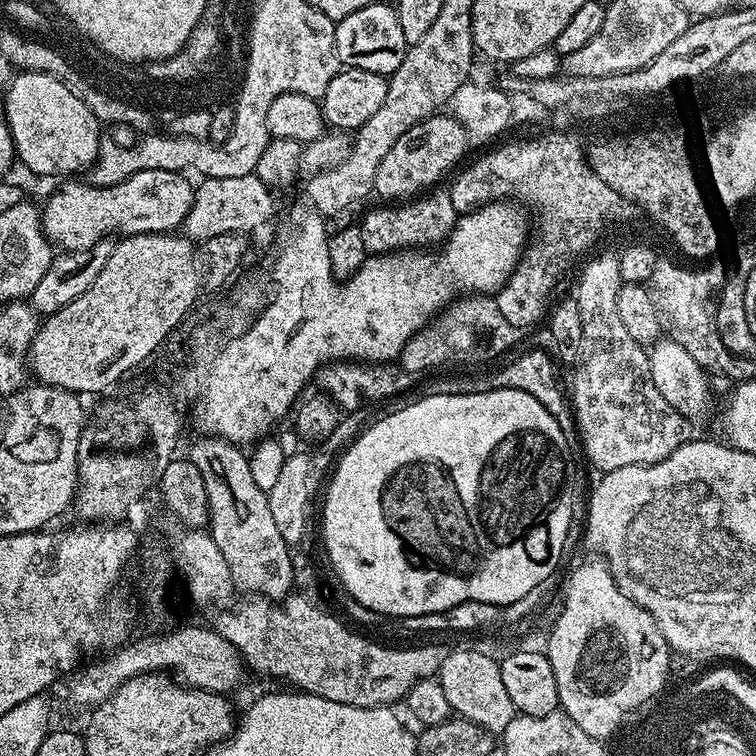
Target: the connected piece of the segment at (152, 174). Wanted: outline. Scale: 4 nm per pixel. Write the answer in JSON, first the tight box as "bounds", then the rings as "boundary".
{"bounds":[42,170,196,252],"boundary":[[[142,170],[118,182],[113,188],[98,188],[91,182],[61,183],[64,185],[42,204],[44,235],[57,249],[65,252],[85,252],[88,248],[93,248],[98,241],[115,237],[115,232],[120,232],[121,237],[151,232],[175,233],[190,214],[190,208],[196,198],[193,181],[188,181],[188,178],[187,175],[170,170]]]}

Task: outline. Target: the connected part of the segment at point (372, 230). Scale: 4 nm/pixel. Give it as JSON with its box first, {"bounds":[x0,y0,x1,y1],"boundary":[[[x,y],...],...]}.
{"bounds":[358,190,458,254],"boundary":[[[429,190],[415,198],[409,199],[407,202],[392,202],[389,203],[387,206],[380,206],[384,208],[372,208],[369,210],[368,213],[365,214],[364,217],[358,221],[358,227],[360,229],[360,233],[362,234],[362,246],[366,246],[366,250],[369,254],[392,254],[395,253],[397,250],[412,250],[415,249],[417,246],[424,246],[420,244],[436,244],[439,245],[441,242],[449,239],[452,235],[452,228],[456,225],[458,219],[458,213],[456,210],[456,203],[452,201],[451,195],[444,194],[444,196],[439,196],[439,191],[436,190]]]}

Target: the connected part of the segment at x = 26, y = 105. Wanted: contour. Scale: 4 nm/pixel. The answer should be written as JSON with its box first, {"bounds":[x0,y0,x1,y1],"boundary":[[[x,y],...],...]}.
{"bounds":[2,71,102,178],"boundary":[[[17,71],[8,81],[4,92],[4,104],[2,110],[6,114],[8,129],[12,135],[12,141],[16,147],[16,160],[24,163],[36,176],[64,176],[60,178],[72,178],[75,172],[87,173],[92,163],[98,158],[100,149],[100,137],[102,125],[94,114],[90,114],[86,102],[82,98],[74,98],[58,78],[41,72]]]}

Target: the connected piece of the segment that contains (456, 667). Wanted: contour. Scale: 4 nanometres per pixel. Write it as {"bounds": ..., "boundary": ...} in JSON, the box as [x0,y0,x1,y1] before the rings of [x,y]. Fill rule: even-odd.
{"bounds":[438,650,516,734],"boundary":[[[456,650],[441,659],[438,679],[446,700],[461,718],[482,725],[493,734],[502,734],[516,715],[510,694],[503,685],[499,661],[484,652]]]}

